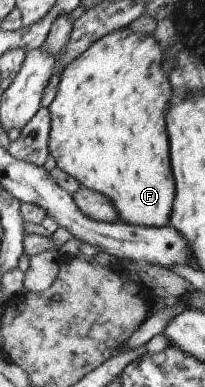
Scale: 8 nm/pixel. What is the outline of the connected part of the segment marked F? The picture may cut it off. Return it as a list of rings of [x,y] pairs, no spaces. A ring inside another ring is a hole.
[[[127,28],[107,33],[63,67],[59,83],[57,83],[55,98],[47,108],[50,116],[48,154],[55,160],[55,166],[67,175],[75,178],[80,186],[105,195],[112,202],[113,208],[120,218],[119,221],[125,224],[154,227],[167,225],[174,199],[174,180],[170,169],[169,147],[167,147],[168,136],[165,124],[165,111],[169,109],[171,87],[167,83],[168,77],[165,77],[161,70],[163,63],[161,57],[163,57],[161,49],[151,33],[136,33]]]

